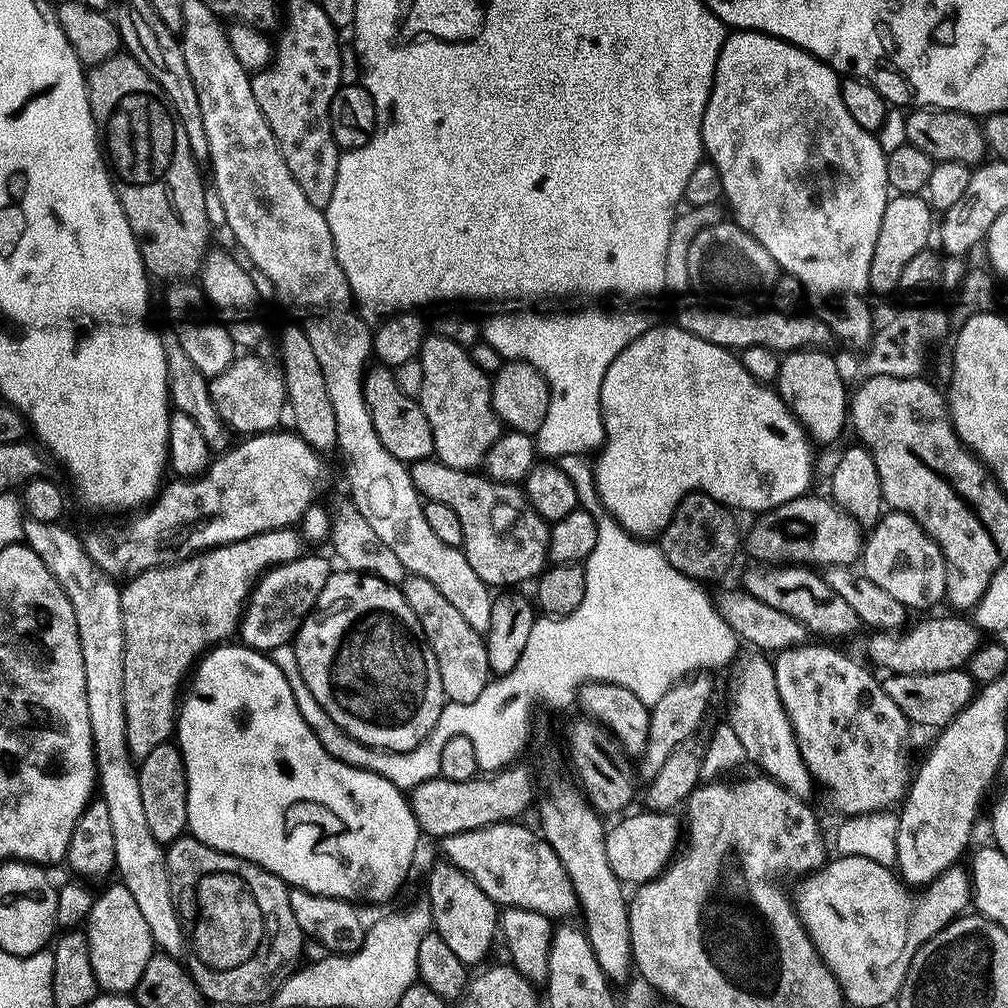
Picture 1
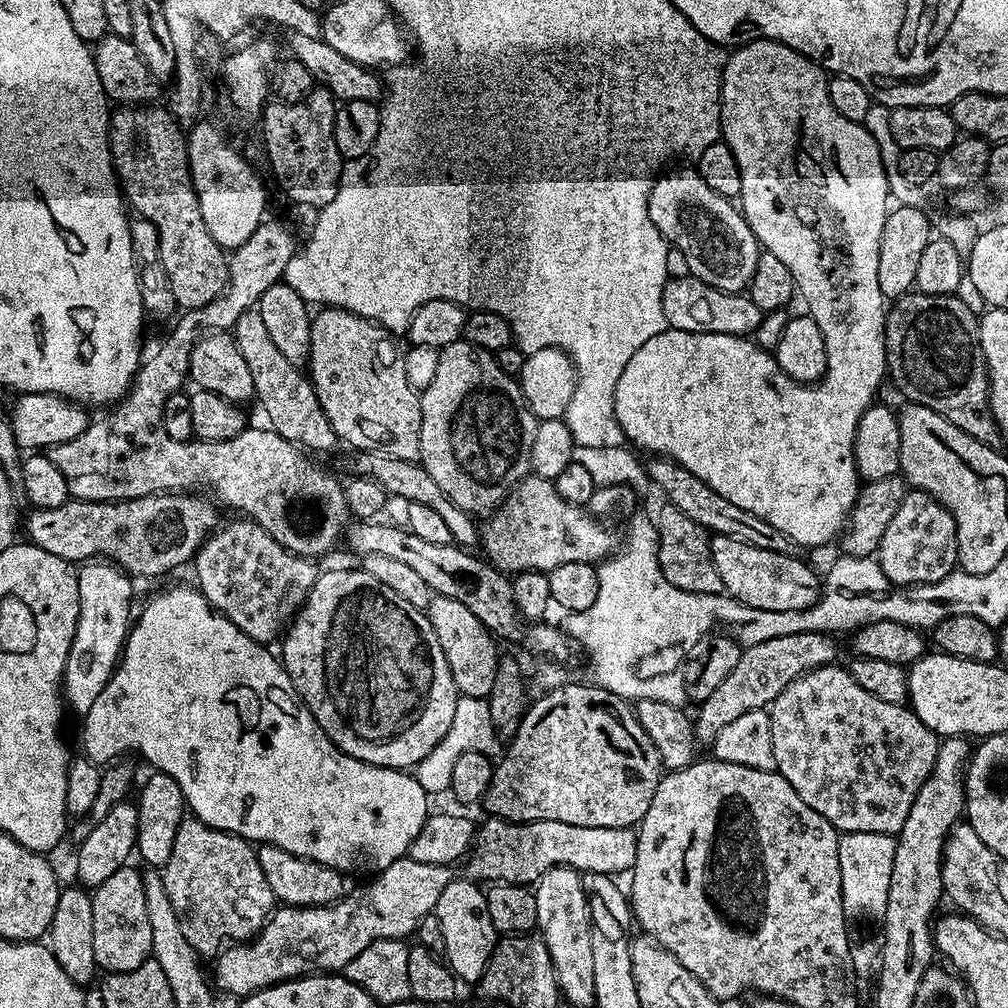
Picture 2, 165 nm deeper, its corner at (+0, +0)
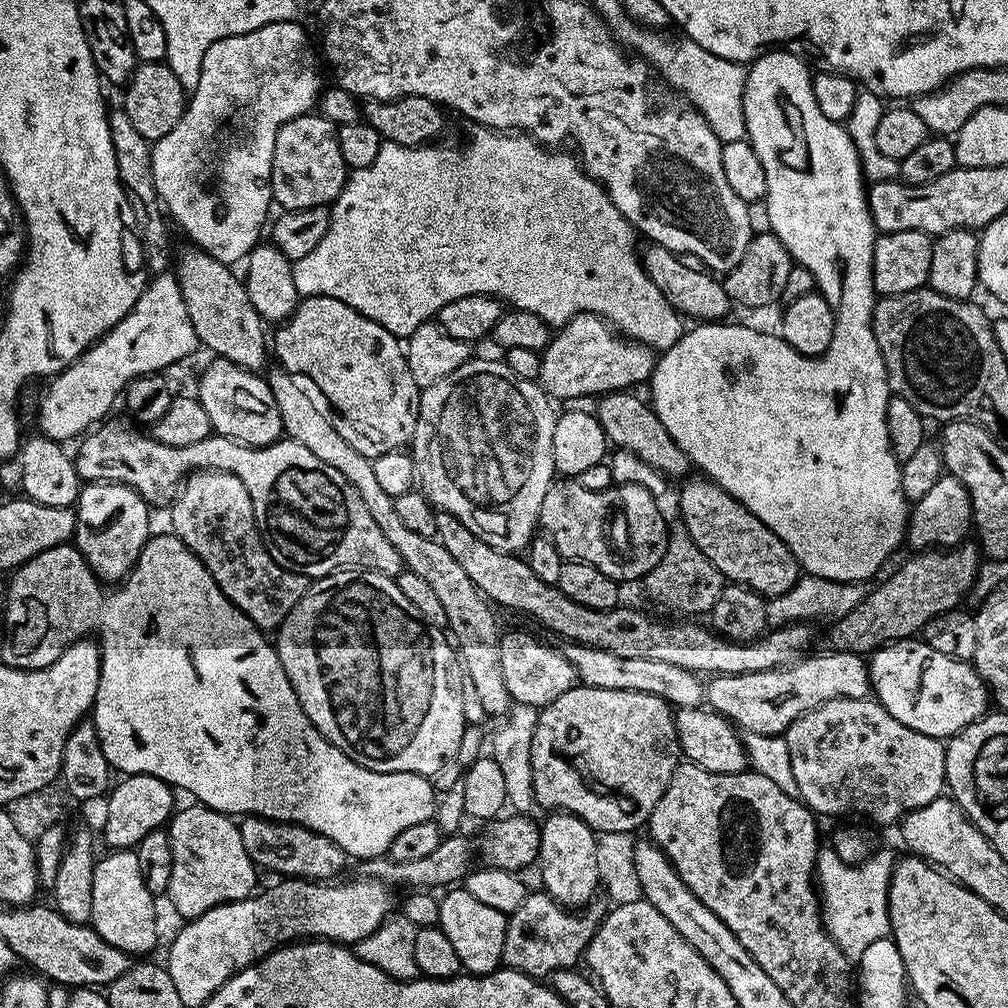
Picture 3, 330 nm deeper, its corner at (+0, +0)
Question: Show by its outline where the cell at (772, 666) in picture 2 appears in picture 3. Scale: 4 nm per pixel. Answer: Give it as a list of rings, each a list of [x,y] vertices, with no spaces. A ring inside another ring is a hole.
[[[957,546],[947,549],[947,551],[929,550],[912,554],[912,557],[885,584],[878,585],[873,592],[871,589],[865,595],[863,602],[854,606],[854,610],[850,610],[850,614],[846,614],[831,625],[831,651],[871,654],[878,648],[895,644],[897,640],[907,640],[923,633],[926,622],[930,622],[935,616],[941,616],[944,612],[957,611],[961,607],[960,599],[967,592],[973,591],[976,573],[979,572],[982,563],[981,553],[975,547],[973,547],[974,549],[964,547]]]

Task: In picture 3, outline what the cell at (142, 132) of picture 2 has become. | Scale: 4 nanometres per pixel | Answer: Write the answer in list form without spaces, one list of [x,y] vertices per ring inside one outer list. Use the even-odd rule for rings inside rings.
[[[188,246],[174,260],[174,275],[180,283],[182,298],[186,302],[186,314],[190,314],[197,341],[203,347],[205,344],[212,351],[210,353],[213,357],[228,359],[238,367],[259,373],[265,367],[264,359],[270,356],[269,349],[268,352],[264,349],[266,324],[250,303],[250,294],[246,294],[243,279],[237,273],[235,276],[232,271],[229,265],[218,262],[206,254],[204,249],[195,246]]]

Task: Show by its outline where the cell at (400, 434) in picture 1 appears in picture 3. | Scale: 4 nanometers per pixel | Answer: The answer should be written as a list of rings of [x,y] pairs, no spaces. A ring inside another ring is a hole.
[[[329,296],[303,297],[297,304],[294,314],[277,328],[280,329],[276,332],[276,352],[274,348],[274,356],[280,359],[277,360],[279,367],[283,368],[286,374],[290,374],[290,378],[294,378],[298,390],[302,390],[302,394],[306,394],[306,398],[310,398],[313,406],[322,413],[322,418],[326,418],[326,422],[330,422],[330,426],[334,426],[334,430],[338,430],[338,434],[342,434],[342,438],[346,438],[346,442],[350,442],[350,446],[354,446],[354,450],[358,450],[358,454],[371,458],[387,452],[395,452],[411,445],[412,435],[416,429],[422,390],[416,385],[414,377],[410,374],[408,357],[397,336],[390,334],[390,330],[386,330],[378,322],[374,322],[358,310],[354,310],[354,306],[346,306],[346,302],[338,302],[338,298],[330,298]]]

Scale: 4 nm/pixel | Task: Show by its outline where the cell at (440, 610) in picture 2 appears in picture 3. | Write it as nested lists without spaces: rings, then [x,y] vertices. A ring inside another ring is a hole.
[[[505,631],[500,637],[500,665],[502,678],[506,678],[506,690],[517,704],[525,704],[537,710],[546,707],[558,694],[577,687],[576,671],[564,660],[559,651],[554,652],[524,632]]]

